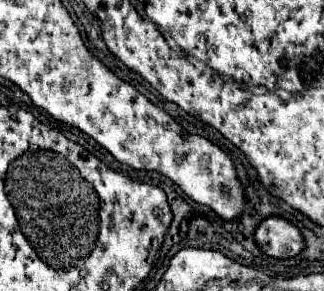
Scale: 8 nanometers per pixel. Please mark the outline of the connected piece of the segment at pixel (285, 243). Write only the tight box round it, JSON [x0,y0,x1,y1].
[254,217,304,259]

